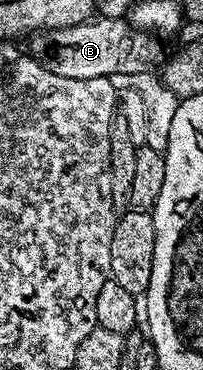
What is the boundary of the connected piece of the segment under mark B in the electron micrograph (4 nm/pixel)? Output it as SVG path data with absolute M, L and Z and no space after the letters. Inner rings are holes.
M96 16L87 22L74 24L73 27L42 29L33 33L30 40L31 57L41 62L50 72L58 76L70 76L74 80L115 79L116 74L147 74L155 71L166 58L164 46L160 43L163 41L157 35L147 30L137 30L131 21L124 18Z

